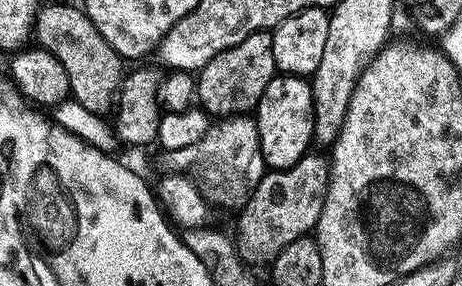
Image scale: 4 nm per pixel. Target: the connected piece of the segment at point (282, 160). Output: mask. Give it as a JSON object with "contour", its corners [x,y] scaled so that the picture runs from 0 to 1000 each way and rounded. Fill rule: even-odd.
{"contour":[[[595,262],[552,385],[565,538],[584,594],[626,591],[671,531],[677,476],[677,304],[662,273]]]}

